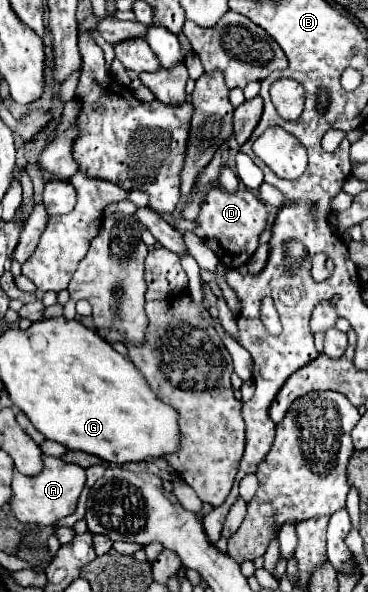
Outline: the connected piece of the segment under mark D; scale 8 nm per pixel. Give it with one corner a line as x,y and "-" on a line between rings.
218,187
208,191
208,199
204,201
200,215
198,215
198,231
196,235
202,241
210,241
214,243
214,251
224,257
226,265
230,265
230,269
236,269
240,265
244,265
254,251
258,249
258,237
266,227
266,207
264,203
254,195
254,193
224,193

